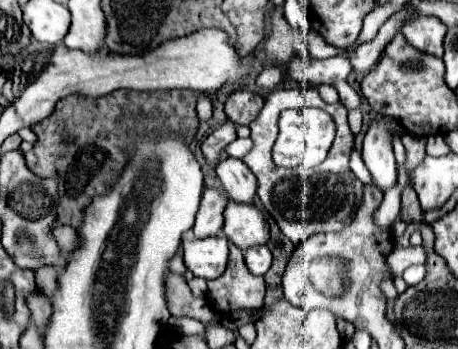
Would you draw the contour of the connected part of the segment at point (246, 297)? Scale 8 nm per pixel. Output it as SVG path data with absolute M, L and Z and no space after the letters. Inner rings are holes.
M229 244L229 264L221 278L207 282L209 302L217 312L237 312L243 308L259 310L265 296L263 276L253 276L243 260L243 250Z

